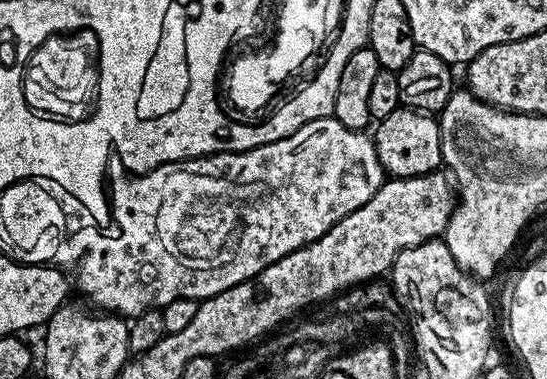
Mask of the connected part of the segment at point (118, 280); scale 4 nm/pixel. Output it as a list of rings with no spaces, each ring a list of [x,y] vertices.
[[[332,116],[311,120],[311,124],[303,124],[303,128],[299,128],[299,132],[291,132],[291,136],[287,136],[283,140],[275,140],[271,144],[263,144],[259,148],[251,148],[238,154],[208,154],[202,158],[168,162],[159,168],[136,176],[117,174],[117,170],[119,171],[117,161],[118,154],[113,151],[113,148],[106,148],[102,164],[93,168],[95,192],[105,192],[105,196],[111,199],[116,222],[121,224],[121,230],[125,230],[125,234],[117,234],[117,238],[81,238],[81,242],[85,242],[85,246],[81,246],[81,250],[93,250],[93,254],[89,254],[89,258],[85,258],[85,262],[83,262],[83,258],[77,258],[77,210],[79,208],[77,208],[77,180],[75,178],[71,180],[71,169],[62,169],[59,172],[59,177],[53,178],[53,182],[41,182],[41,186],[37,186],[37,198],[41,198],[41,202],[45,202],[45,225],[48,227],[45,230],[45,240],[48,243],[53,241],[57,245],[57,258],[54,259],[56,265],[63,268],[70,266],[77,272],[76,289],[78,286],[94,302],[92,305],[98,311],[115,314],[126,320],[132,320],[138,314],[143,314],[148,310],[167,306],[176,298],[194,298],[196,300],[214,298],[219,292],[240,282],[246,282],[248,278],[254,278],[260,270],[267,268],[273,262],[278,262],[283,256],[303,248],[308,242],[319,240],[319,236],[323,236],[332,226],[339,224],[339,220],[343,220],[343,216],[351,216],[351,212],[355,212],[355,208],[363,208],[363,204],[367,204],[367,200],[371,200],[371,196],[375,196],[375,192],[387,178],[385,169],[379,164],[379,156],[375,152],[372,137],[359,130],[343,128],[343,124],[339,124],[339,120]]]

